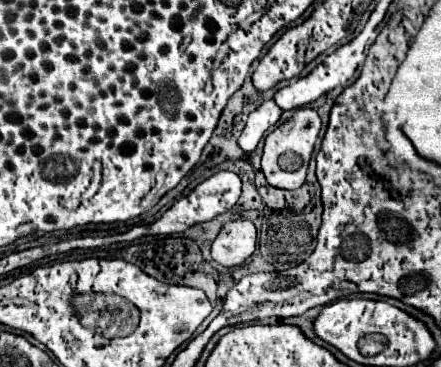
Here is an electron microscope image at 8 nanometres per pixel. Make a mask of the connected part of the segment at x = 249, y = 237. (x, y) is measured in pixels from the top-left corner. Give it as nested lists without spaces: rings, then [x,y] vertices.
[[[249,220],[227,222],[211,246],[211,256],[221,266],[239,266],[255,252],[255,226]]]

